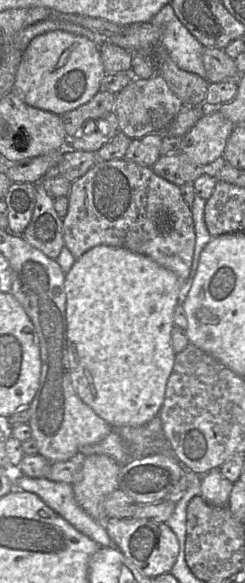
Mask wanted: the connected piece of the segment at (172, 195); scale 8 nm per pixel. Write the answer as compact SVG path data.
M121 159L97 161L86 174L72 182L69 208L63 218L65 246L75 259L99 245L126 248L143 254L173 271L182 283L191 272L196 233L191 207L184 200L180 186L158 176L151 167Z

